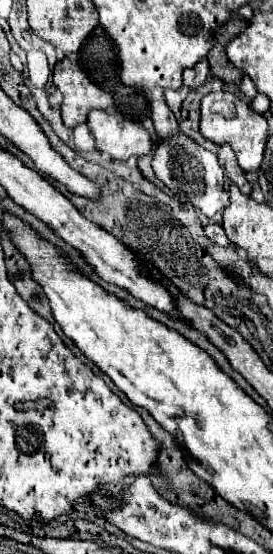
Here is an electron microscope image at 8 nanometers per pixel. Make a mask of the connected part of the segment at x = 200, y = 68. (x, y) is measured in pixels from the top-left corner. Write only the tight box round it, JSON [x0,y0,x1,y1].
[182,60,210,88]

